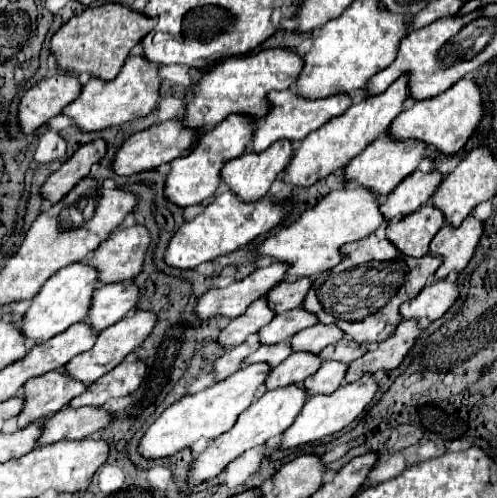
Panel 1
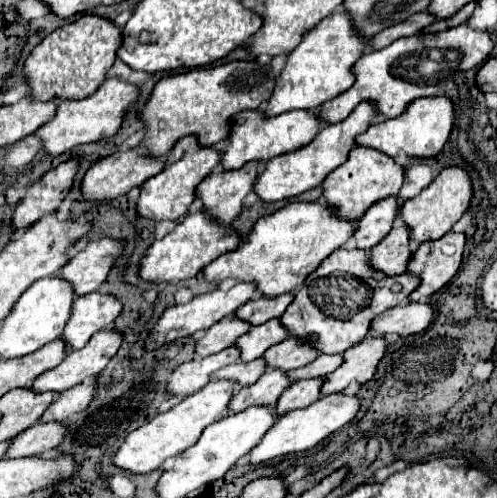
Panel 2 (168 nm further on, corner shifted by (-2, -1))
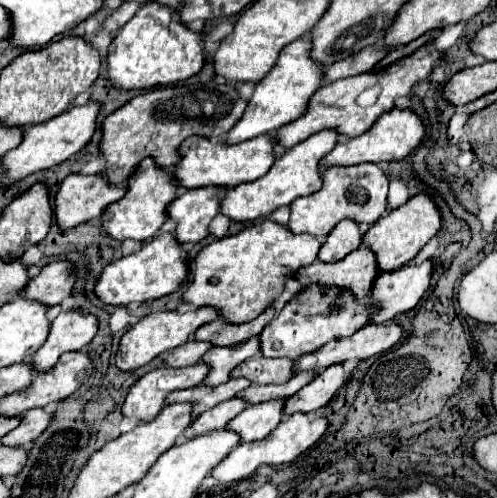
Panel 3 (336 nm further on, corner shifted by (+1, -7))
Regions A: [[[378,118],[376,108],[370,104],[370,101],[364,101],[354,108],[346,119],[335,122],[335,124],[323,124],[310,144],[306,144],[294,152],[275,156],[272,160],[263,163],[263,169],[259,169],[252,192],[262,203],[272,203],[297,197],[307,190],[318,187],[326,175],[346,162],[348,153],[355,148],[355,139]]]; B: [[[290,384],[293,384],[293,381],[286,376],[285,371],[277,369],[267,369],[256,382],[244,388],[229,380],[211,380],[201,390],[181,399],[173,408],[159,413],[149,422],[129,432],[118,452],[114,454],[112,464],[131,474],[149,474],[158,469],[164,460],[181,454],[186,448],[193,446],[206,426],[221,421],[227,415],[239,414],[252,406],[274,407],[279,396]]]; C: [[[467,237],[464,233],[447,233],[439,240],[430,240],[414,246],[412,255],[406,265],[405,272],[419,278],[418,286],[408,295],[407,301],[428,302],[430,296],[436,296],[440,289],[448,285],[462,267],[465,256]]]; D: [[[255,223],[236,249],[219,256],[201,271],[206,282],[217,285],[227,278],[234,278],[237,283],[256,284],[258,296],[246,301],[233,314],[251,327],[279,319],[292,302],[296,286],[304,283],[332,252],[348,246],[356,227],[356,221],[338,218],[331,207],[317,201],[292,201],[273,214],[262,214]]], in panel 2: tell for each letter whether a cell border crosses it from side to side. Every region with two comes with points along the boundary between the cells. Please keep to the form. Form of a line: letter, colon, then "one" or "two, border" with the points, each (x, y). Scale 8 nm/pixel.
A: one
B: two, border (239, 387), (233, 393), (228, 403), (227, 414)
C: one
D: two, border (293, 293), (288, 292), (274, 297), (258, 296)

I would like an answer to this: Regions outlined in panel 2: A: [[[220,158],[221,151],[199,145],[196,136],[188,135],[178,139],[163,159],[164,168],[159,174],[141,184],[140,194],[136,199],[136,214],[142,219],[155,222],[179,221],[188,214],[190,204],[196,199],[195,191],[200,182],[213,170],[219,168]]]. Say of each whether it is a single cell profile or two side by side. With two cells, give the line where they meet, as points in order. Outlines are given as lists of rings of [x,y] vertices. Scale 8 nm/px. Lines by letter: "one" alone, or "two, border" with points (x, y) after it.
A: one

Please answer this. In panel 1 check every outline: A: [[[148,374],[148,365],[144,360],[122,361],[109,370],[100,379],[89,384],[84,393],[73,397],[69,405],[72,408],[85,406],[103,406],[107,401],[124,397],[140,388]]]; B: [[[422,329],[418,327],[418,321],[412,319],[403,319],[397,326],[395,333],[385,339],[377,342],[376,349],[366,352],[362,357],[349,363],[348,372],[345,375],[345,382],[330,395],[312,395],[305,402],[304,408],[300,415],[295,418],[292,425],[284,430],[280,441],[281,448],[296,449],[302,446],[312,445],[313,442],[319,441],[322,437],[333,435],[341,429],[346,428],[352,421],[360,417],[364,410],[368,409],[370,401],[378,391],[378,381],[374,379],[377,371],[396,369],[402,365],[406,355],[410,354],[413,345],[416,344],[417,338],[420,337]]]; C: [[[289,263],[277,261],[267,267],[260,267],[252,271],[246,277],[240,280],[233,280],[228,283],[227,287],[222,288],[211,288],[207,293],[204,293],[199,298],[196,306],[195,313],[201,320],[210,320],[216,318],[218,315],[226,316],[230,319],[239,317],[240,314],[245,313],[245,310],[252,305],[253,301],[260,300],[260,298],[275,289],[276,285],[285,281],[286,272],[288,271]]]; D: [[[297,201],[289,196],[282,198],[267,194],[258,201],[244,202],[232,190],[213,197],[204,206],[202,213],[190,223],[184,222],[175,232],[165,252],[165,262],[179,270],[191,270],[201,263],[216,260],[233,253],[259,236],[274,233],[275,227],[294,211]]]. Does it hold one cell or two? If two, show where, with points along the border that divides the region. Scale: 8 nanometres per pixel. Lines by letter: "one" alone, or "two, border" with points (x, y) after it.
A: one
B: two, border (372, 374), (365, 372), (355, 380), (345, 382)
C: one
D: one

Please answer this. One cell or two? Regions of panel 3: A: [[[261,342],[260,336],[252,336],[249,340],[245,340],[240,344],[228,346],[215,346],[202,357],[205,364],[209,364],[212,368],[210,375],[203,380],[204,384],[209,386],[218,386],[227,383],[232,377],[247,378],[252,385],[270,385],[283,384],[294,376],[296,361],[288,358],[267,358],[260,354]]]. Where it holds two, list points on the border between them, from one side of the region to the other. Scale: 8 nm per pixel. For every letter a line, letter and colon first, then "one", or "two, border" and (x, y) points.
A: two, border (259, 354), (245, 359), (231, 373), (232, 376)

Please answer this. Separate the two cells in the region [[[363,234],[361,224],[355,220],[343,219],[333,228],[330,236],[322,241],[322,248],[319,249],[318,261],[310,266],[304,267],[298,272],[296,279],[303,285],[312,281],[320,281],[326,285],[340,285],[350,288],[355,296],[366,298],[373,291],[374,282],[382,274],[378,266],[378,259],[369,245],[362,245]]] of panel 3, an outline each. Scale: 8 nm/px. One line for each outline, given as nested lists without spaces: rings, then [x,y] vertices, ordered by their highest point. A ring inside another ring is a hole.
[[[343,219],[333,228],[330,236],[322,241],[318,261],[335,263],[343,260],[347,254],[362,246],[361,224],[355,220]]]
[[[362,245],[335,263],[315,261],[298,272],[296,279],[303,285],[320,281],[326,285],[340,285],[350,288],[355,296],[366,298],[373,291],[374,282],[382,272],[378,259],[369,245]]]

